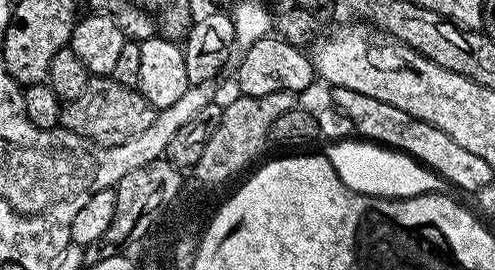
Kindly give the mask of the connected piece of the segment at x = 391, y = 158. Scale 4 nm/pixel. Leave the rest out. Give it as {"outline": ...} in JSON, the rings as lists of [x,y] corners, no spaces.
{"outline":[[[358,139],[337,140],[326,146],[324,154],[339,179],[352,191],[384,198],[413,199],[418,195],[443,194],[447,190],[448,184],[437,173],[401,152]]]}

